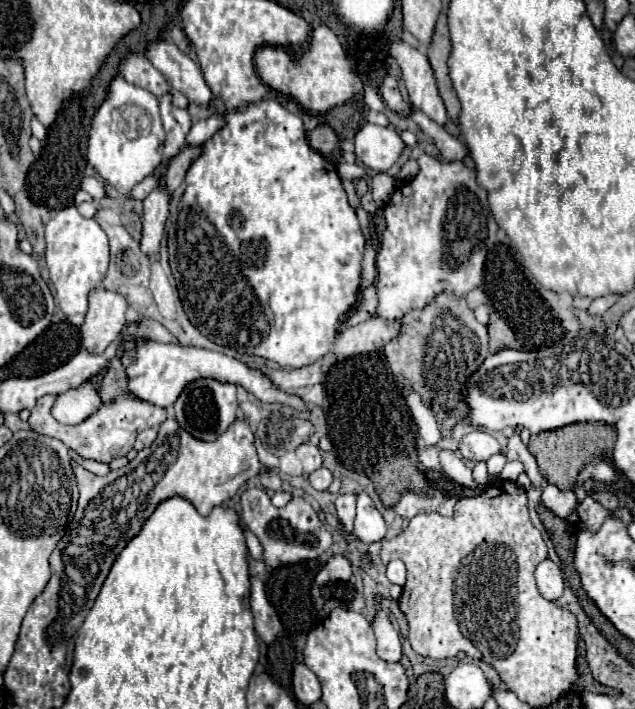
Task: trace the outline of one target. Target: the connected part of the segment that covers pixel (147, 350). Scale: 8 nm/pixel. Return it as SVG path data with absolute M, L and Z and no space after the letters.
M144 342L144 344L138 344L136 348L124 352L122 368L124 368L124 374L128 376L128 384L126 384L128 394L132 394L138 400L160 406L160 408L172 406L188 382L192 382L196 378L212 376L220 382L232 382L232 384L244 386L262 402L284 402L296 410L306 410L304 402L298 396L292 396L292 394L286 394L286 392L274 388L272 382L260 370L250 370L240 360L234 360L220 352L212 352L212 350L204 350L204 348L186 348L180 344Z

